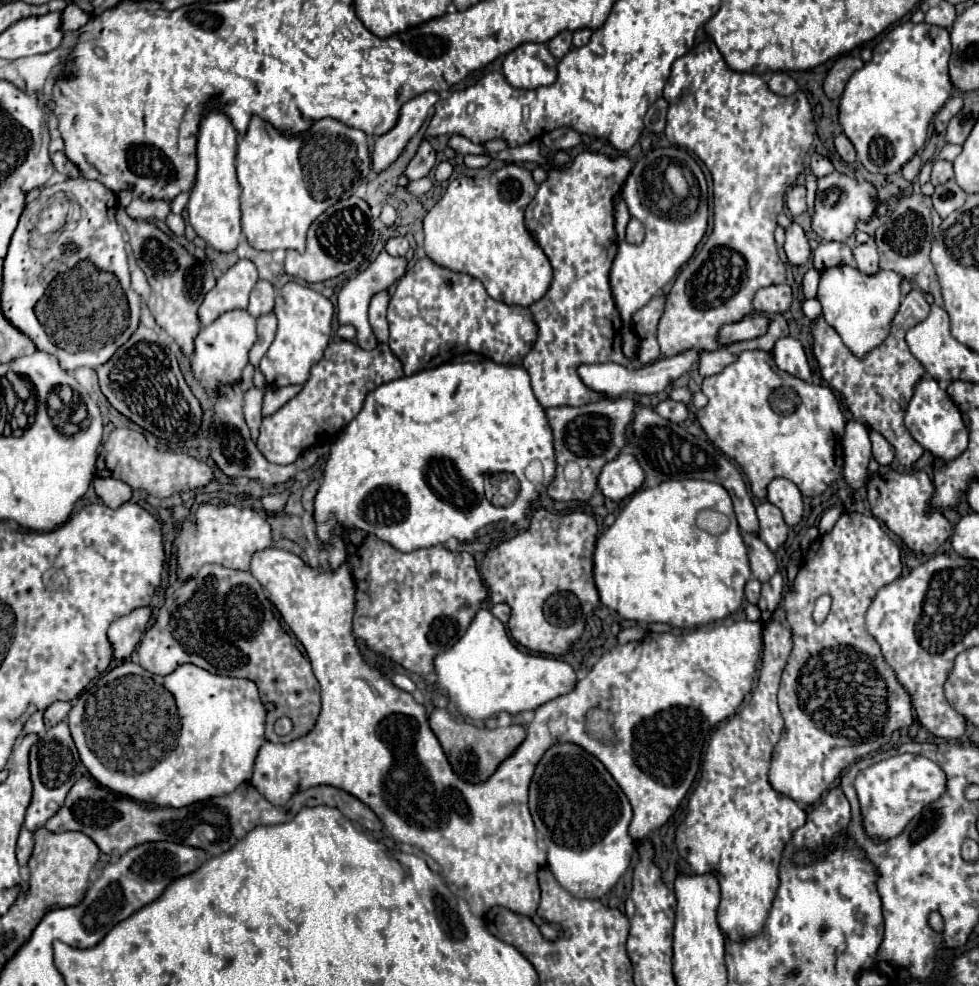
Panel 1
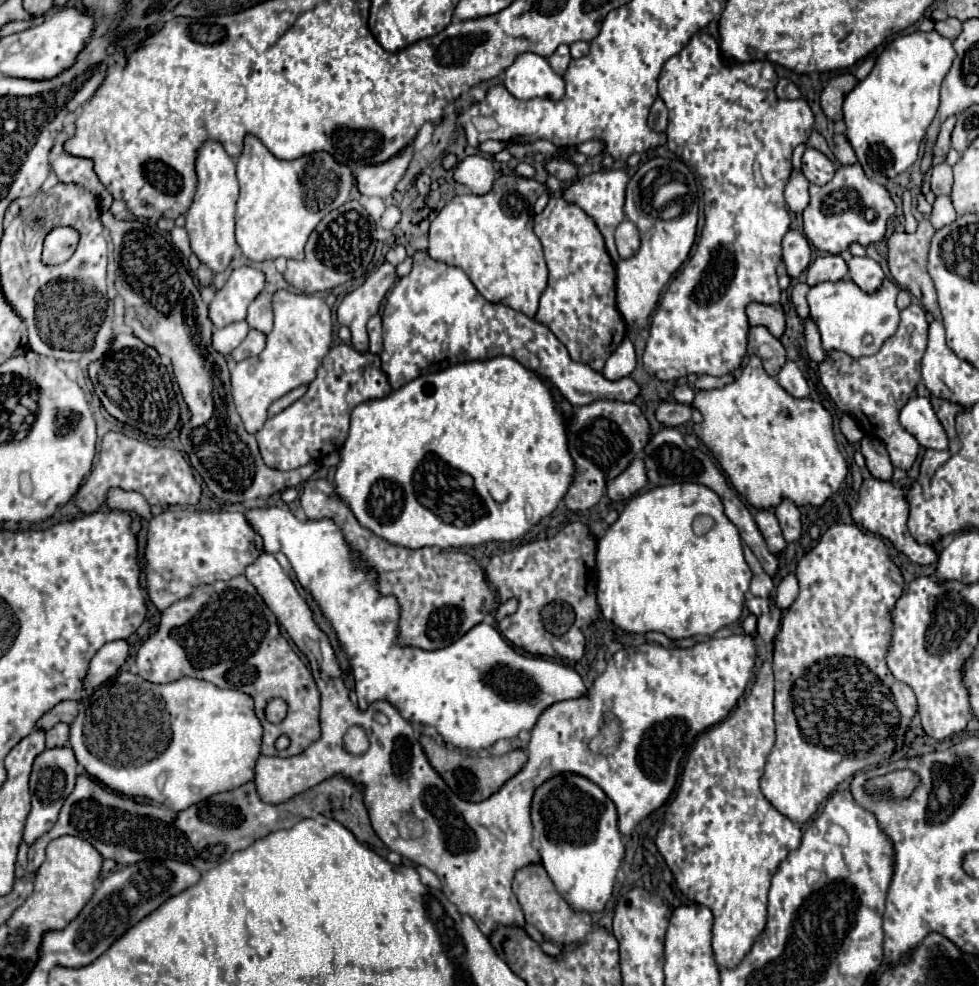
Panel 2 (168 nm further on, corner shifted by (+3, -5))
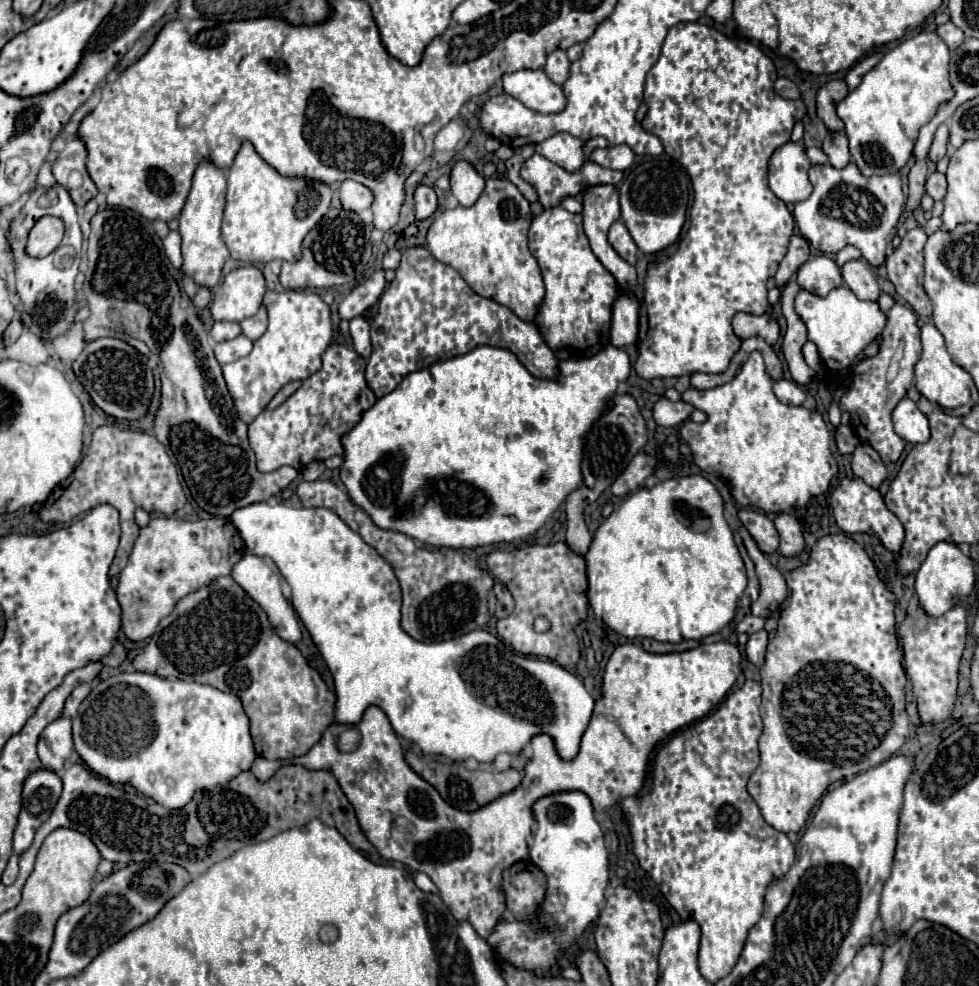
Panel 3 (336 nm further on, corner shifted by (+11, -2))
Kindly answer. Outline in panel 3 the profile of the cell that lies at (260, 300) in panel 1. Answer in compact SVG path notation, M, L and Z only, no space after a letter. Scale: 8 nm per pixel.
M261 305L259 307L259 311L253 315L253 317L247 317L247 319L243 319L241 323L241 329L243 329L243 335L247 335L249 339L259 339L263 333L265 333L265 329L267 329L267 311L265 311L265 307Z

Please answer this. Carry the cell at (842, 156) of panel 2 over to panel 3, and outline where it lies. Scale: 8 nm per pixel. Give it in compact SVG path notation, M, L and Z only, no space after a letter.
M831 131L823 139L823 151L829 157L829 163L837 169L845 167L849 163L849 147L847 147L847 135L843 131Z

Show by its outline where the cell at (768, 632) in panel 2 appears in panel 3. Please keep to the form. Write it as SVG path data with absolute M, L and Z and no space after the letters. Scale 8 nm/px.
M757 631L753 635L749 635L749 641L747 641L747 659L755 665L761 665L763 659L765 659L765 647L767 647L767 631Z

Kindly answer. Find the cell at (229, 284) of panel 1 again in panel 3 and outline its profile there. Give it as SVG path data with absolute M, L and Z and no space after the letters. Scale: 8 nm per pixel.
M247 265L233 269L225 275L209 303L211 317L215 321L243 321L257 313L265 291L263 273L257 267Z

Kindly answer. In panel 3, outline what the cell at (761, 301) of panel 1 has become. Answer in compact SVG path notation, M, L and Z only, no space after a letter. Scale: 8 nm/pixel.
M739 313L733 317L733 329L741 339L759 335L769 345L775 345L779 339L779 323L771 313L763 313L763 315Z

